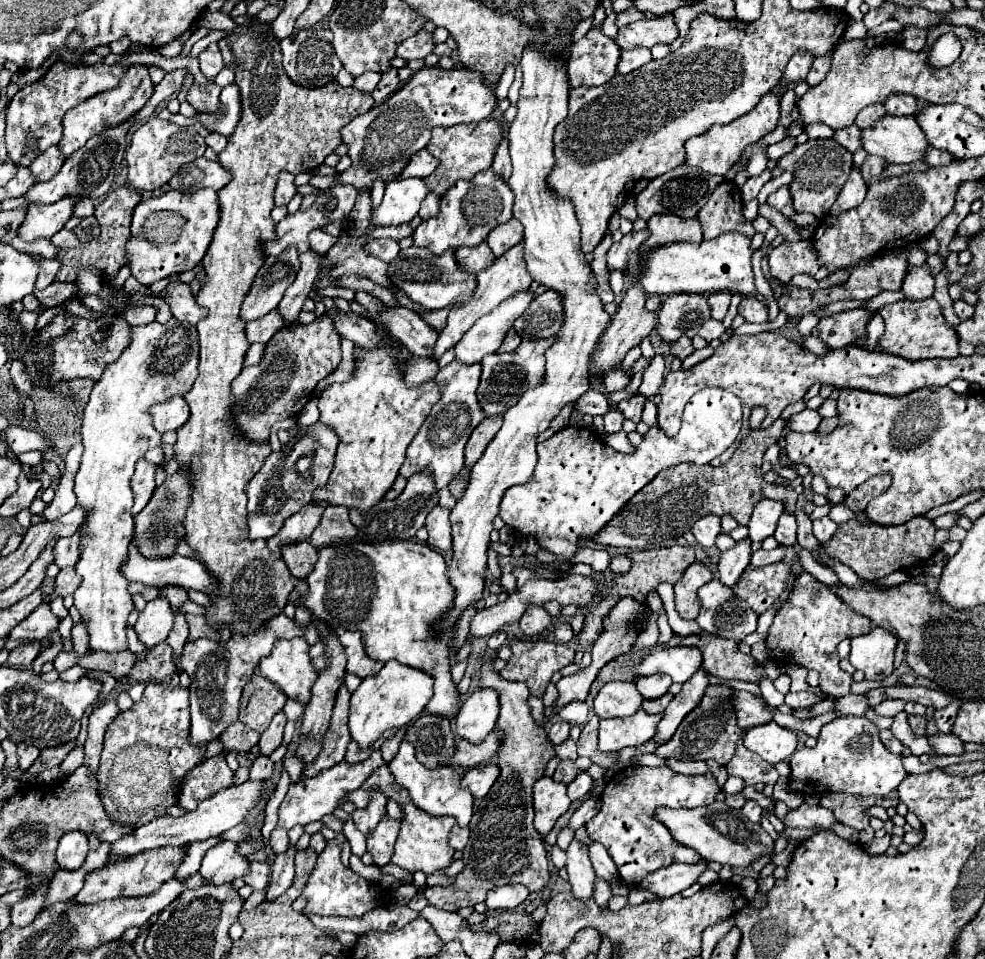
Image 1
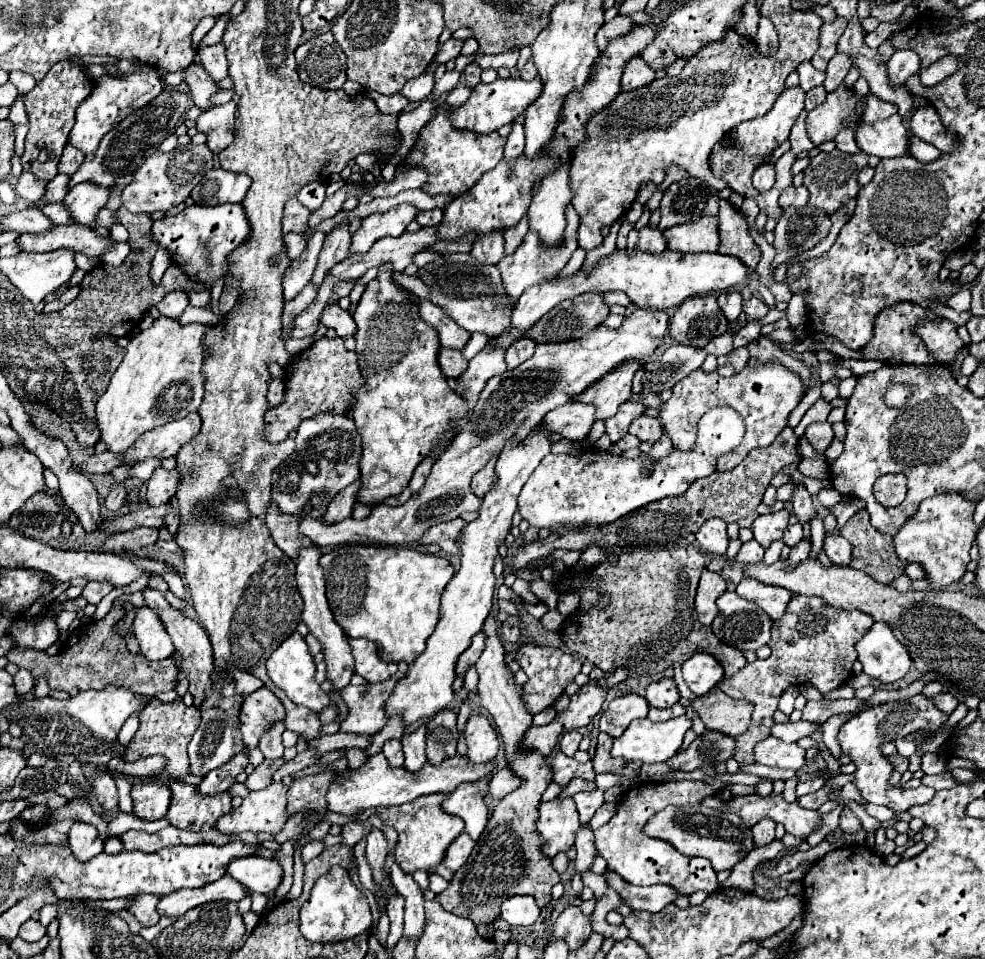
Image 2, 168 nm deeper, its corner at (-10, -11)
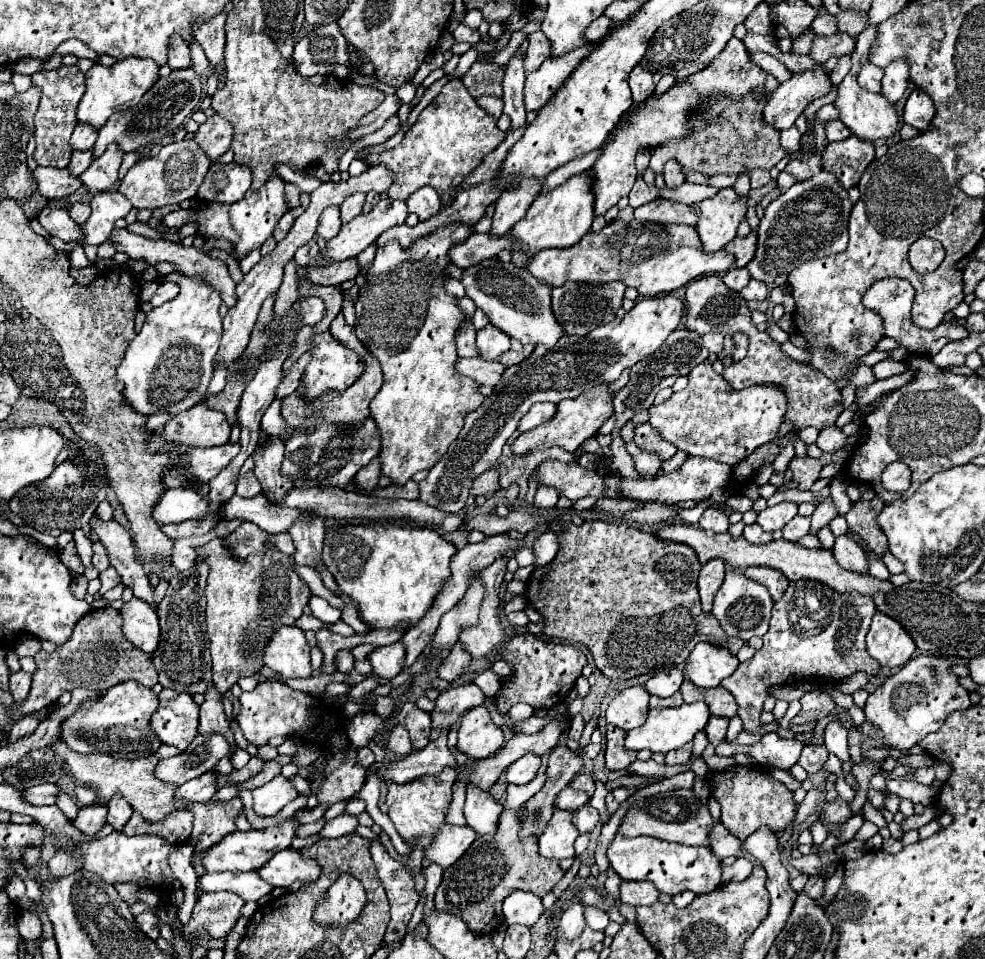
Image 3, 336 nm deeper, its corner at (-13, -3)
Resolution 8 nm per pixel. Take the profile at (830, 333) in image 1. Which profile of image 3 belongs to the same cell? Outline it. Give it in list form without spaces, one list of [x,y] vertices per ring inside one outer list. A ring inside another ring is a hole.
[[[884,278],[880,282],[876,282],[864,296],[864,304],[872,310],[876,310],[882,320],[884,320],[884,330],[888,338],[894,338],[900,346],[908,348],[912,356],[934,356],[938,354],[948,342],[956,342],[956,340],[964,340],[968,336],[968,330],[960,324],[952,326],[950,322],[942,322],[938,324],[934,330],[922,330],[918,328],[912,318],[910,318],[910,308],[912,308],[912,300],[914,300],[914,288],[908,280],[902,278]]]

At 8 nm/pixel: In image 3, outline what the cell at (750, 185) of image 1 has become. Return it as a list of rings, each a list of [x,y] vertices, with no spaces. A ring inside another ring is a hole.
[[[754,170],[754,172],[750,172],[750,186],[752,186],[752,190],[754,188],[762,188],[762,186],[766,186],[770,182],[770,172],[768,170]]]

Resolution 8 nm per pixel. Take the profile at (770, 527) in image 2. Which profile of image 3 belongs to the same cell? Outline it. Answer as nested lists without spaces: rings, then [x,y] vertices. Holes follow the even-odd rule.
[[[782,502],[776,506],[768,506],[766,510],[762,510],[758,514],[758,524],[766,530],[766,532],[774,532],[784,528],[784,524],[788,520],[792,520],[798,514],[798,506],[792,502]]]

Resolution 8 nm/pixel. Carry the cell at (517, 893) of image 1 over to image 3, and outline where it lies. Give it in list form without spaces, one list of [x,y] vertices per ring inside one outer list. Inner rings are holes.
[[[512,892],[504,900],[504,922],[534,926],[542,916],[542,900],[530,892]]]

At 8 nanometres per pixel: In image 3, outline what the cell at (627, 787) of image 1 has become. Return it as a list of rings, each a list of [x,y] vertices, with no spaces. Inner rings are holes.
[[[616,834],[614,842],[608,848],[608,860],[622,880],[648,880],[658,888],[658,892],[670,896],[682,890],[690,890],[694,894],[708,894],[720,886],[722,864],[710,848],[686,848],[684,844],[666,844],[664,840],[654,840],[648,836],[626,838],[622,834]]]

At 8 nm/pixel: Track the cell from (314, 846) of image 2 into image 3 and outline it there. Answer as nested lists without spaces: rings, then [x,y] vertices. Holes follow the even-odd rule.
[[[340,814],[332,820],[326,822],[324,830],[320,832],[322,838],[342,838],[342,836],[348,836],[356,830],[358,826],[358,818],[352,816],[352,814]]]

